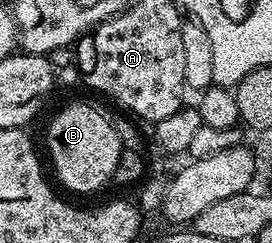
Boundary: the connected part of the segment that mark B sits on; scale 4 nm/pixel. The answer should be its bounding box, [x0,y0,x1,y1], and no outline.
[45,102,122,194]

